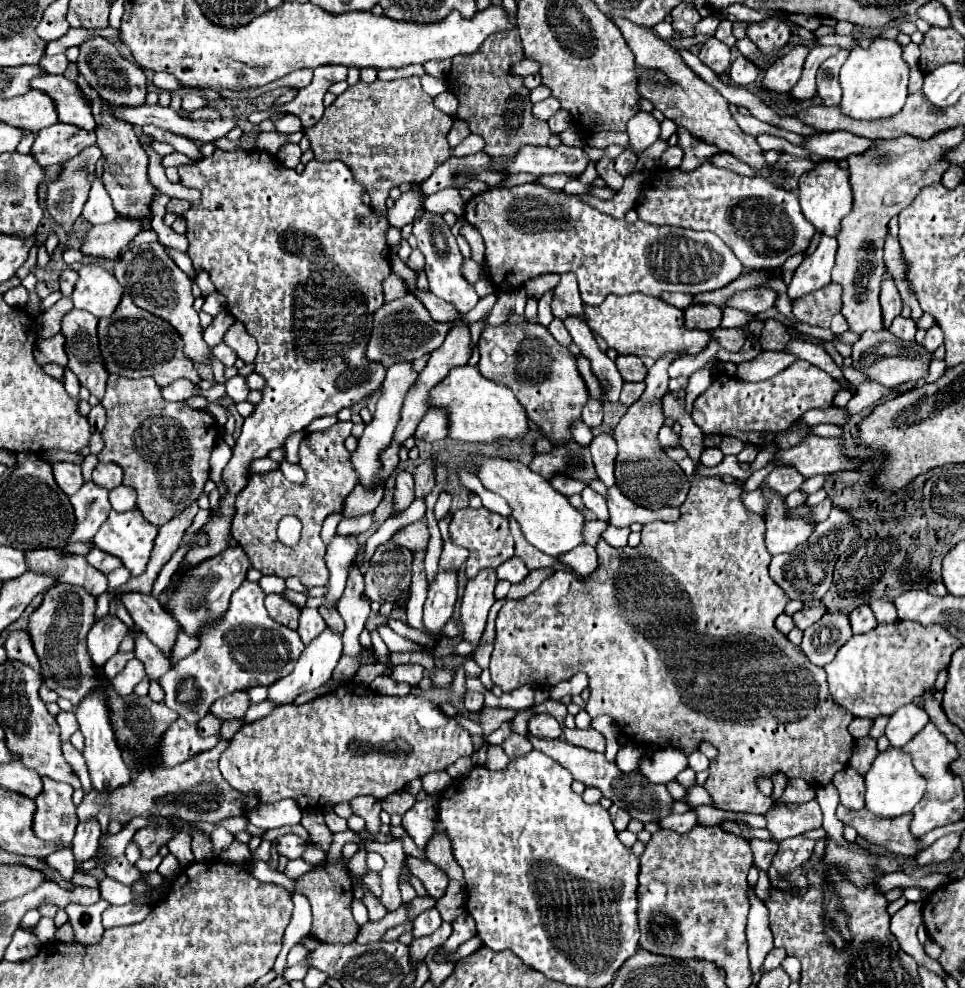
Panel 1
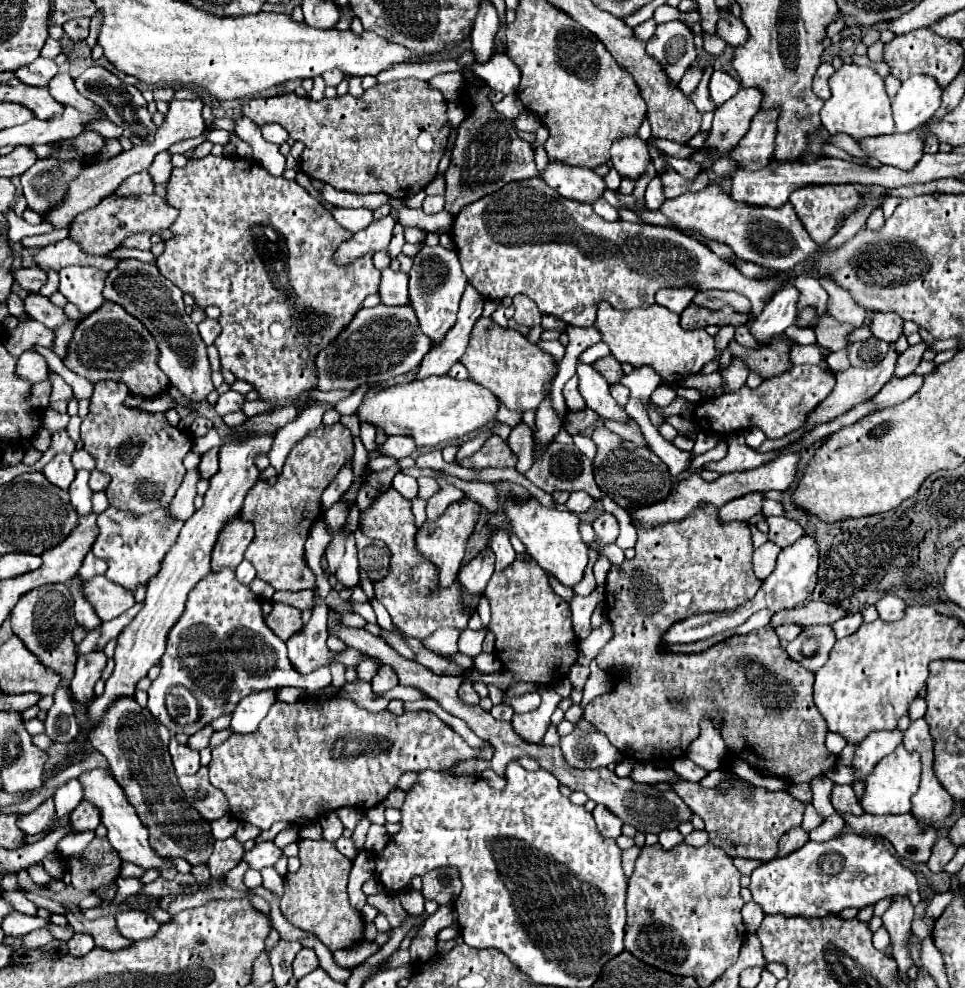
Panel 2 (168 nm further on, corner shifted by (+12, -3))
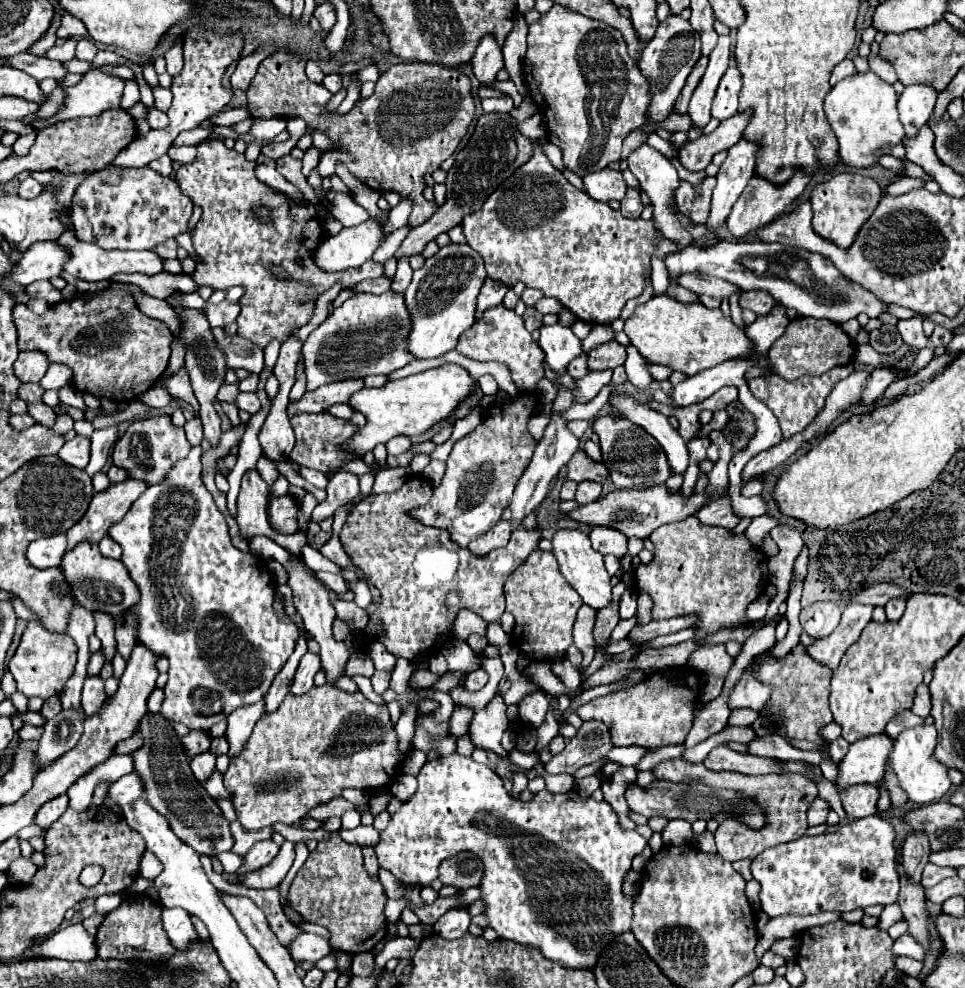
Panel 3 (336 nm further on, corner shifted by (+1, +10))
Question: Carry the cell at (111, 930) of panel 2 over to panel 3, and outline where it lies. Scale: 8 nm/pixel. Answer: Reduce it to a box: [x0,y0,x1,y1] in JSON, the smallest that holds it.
[97,896,175,960]

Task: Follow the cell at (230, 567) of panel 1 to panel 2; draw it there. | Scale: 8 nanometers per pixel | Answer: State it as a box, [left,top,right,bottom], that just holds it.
[212,517,254,571]

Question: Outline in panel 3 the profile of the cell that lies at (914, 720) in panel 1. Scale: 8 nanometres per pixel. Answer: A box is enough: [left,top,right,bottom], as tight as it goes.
[837,732,893,788]

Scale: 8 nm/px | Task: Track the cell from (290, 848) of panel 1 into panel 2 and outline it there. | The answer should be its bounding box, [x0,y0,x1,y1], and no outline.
[244,841,282,871]

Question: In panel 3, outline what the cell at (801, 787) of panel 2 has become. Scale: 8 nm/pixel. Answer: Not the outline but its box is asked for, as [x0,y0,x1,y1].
[839,784,879,818]

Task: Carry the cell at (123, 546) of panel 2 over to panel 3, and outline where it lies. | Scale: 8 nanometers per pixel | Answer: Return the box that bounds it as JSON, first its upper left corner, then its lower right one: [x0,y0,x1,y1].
[109,446,297,730]

